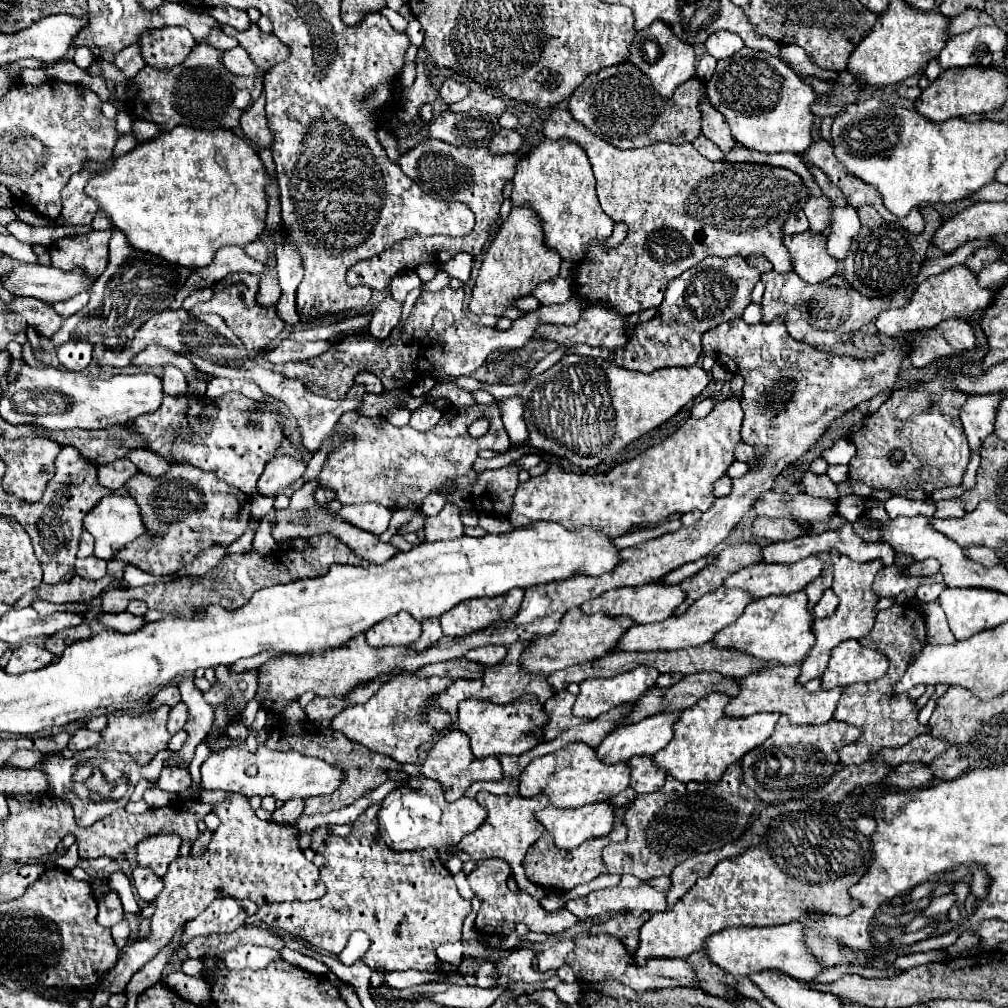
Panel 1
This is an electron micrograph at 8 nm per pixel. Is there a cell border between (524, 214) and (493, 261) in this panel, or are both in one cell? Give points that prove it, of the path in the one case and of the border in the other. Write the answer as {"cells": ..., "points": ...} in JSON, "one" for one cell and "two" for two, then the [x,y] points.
{"cells":"one","points":[[490,256],[492,261]]}

